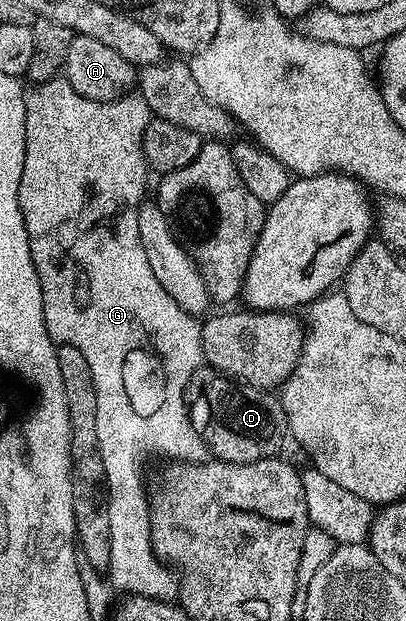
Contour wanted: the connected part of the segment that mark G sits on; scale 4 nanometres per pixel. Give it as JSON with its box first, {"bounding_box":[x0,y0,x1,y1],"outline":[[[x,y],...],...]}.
{"bounding_box":[19,76,205,602],"outline":[[[56,76],[49,79],[47,82],[40,82],[34,87],[35,91],[26,95],[27,100],[27,115],[25,116],[25,164],[21,172],[21,188],[19,189],[19,203],[21,204],[21,212],[25,220],[25,228],[29,232],[29,248],[33,256],[33,264],[37,268],[37,276],[41,280],[41,292],[43,293],[43,311],[45,312],[45,328],[49,332],[49,336],[59,346],[72,346],[79,349],[81,356],[85,356],[85,360],[89,363],[89,372],[93,372],[93,384],[97,392],[97,412],[95,413],[95,427],[97,428],[97,440],[99,441],[99,451],[101,452],[101,460],[103,461],[103,481],[105,483],[105,501],[107,504],[107,515],[109,516],[109,556],[111,561],[107,563],[106,573],[111,573],[111,582],[119,590],[124,590],[122,593],[127,596],[138,596],[140,598],[156,598],[162,602],[174,599],[179,593],[179,584],[176,575],[172,573],[168,567],[164,566],[159,561],[158,556],[153,552],[151,547],[151,525],[149,524],[149,512],[151,511],[151,504],[149,501],[149,486],[143,483],[143,462],[142,458],[146,454],[159,454],[165,458],[175,458],[176,463],[179,464],[198,464],[204,461],[205,458],[205,443],[201,437],[200,431],[194,430],[191,427],[191,418],[187,415],[187,385],[191,382],[191,377],[195,374],[195,369],[198,368],[199,362],[201,366],[201,322],[196,315],[185,312],[185,308],[181,308],[177,304],[177,300],[173,300],[173,296],[169,296],[169,292],[165,292],[165,288],[161,288],[161,284],[157,284],[157,280],[153,276],[153,268],[149,268],[149,260],[145,256],[145,248],[141,248],[141,232],[137,232],[137,212],[139,205],[145,201],[143,194],[147,190],[147,174],[149,175],[149,167],[145,156],[143,155],[143,133],[148,124],[150,124],[153,117],[151,109],[145,104],[145,100],[140,98],[138,93],[128,92],[122,98],[114,98],[112,102],[94,102],[85,96],[78,94],[74,88],[67,83],[66,77]]]}

